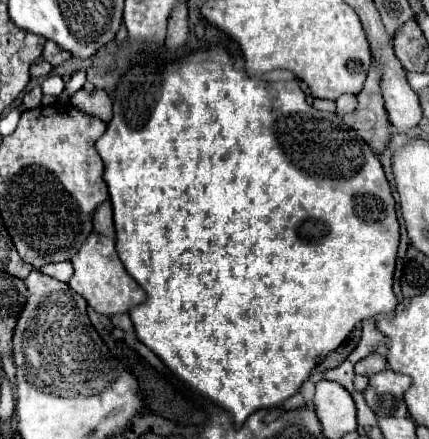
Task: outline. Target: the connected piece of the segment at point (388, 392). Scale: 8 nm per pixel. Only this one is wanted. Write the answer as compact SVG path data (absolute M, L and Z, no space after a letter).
M384 370L370 378L370 386L364 390L364 398L372 412L382 416L408 416L408 406L404 402L404 392L412 386L412 378L394 370Z

